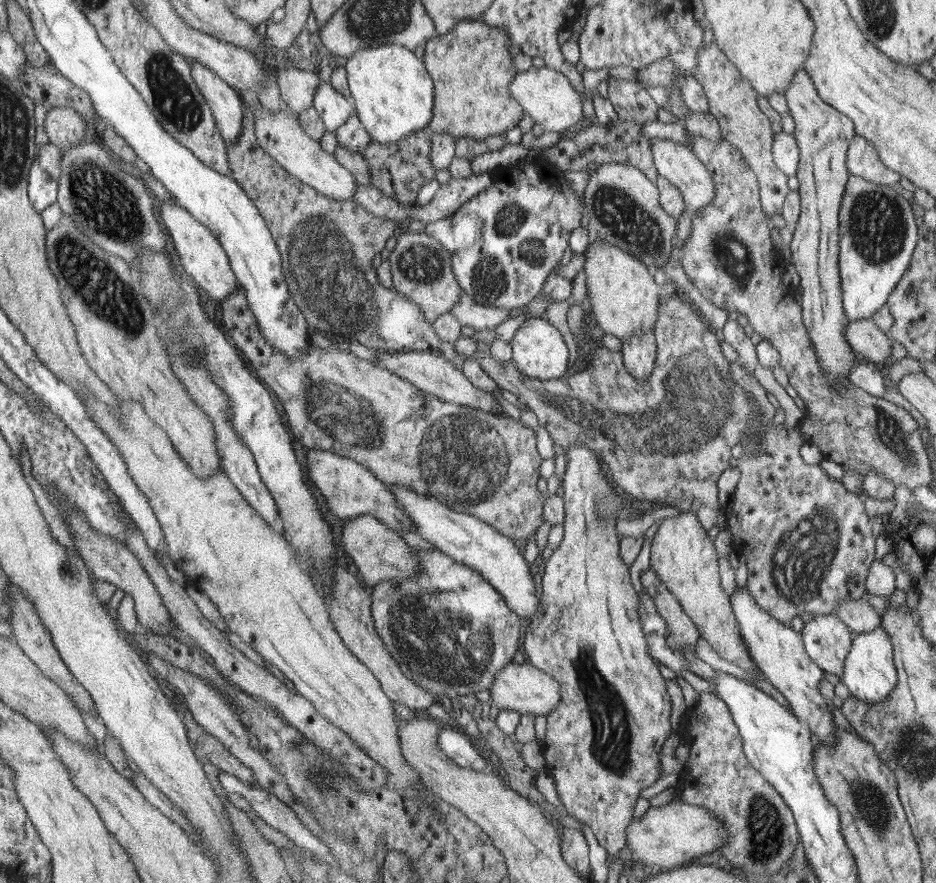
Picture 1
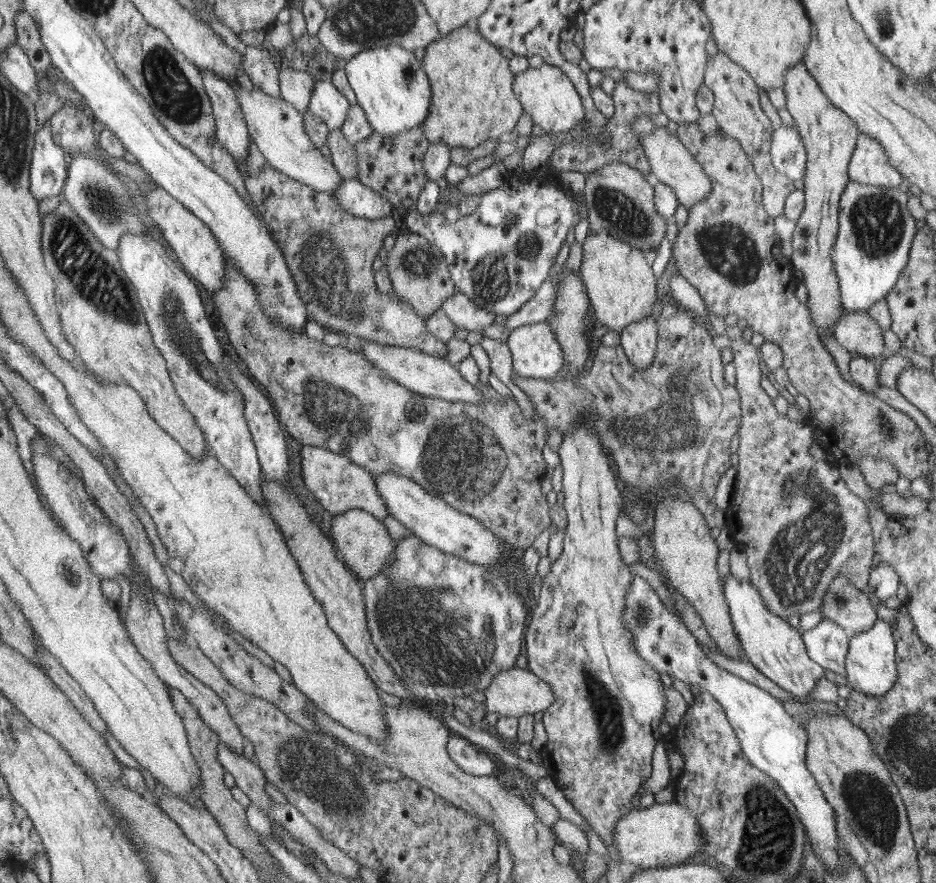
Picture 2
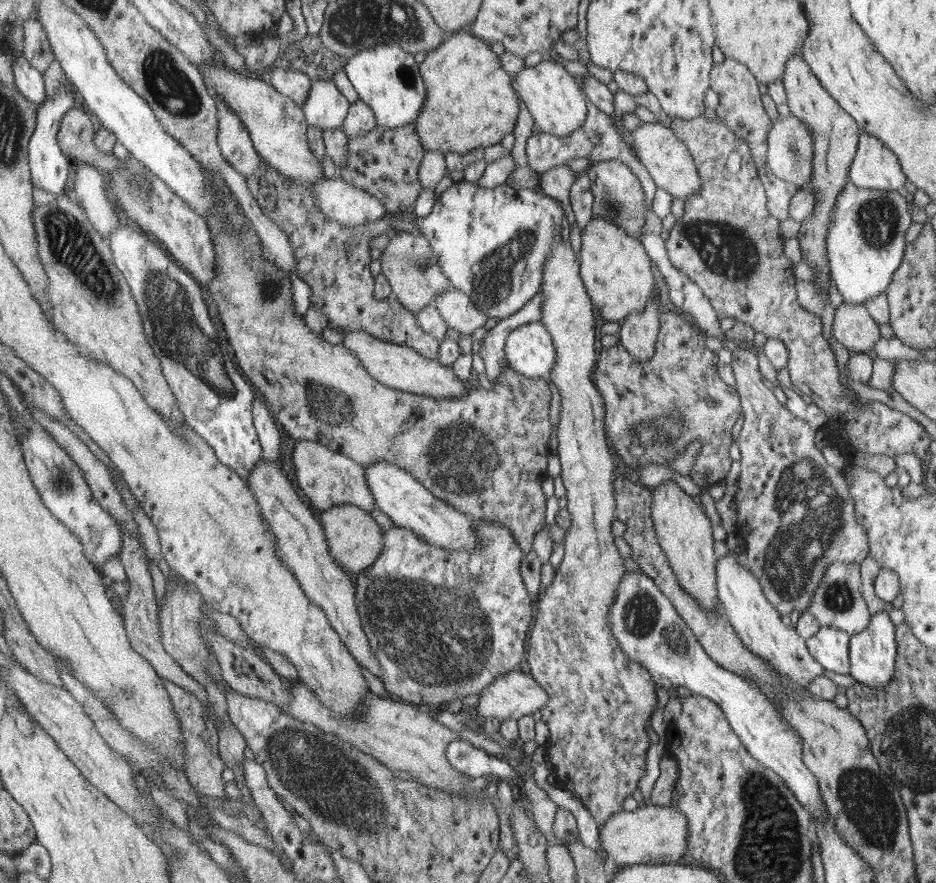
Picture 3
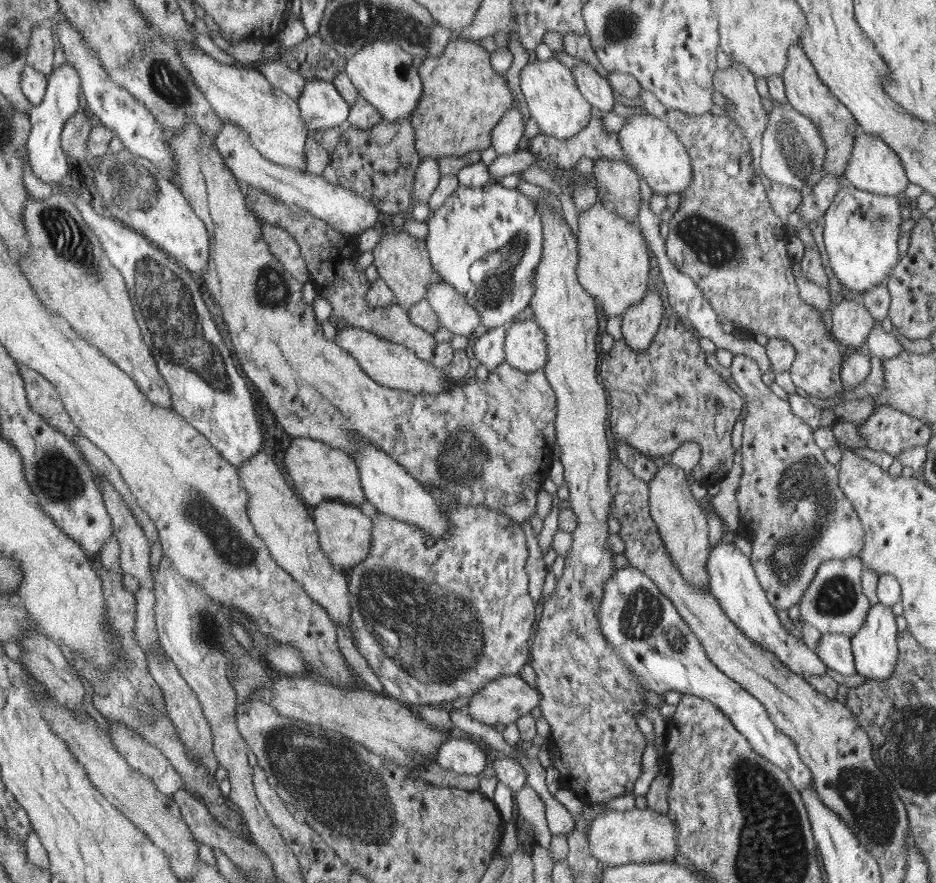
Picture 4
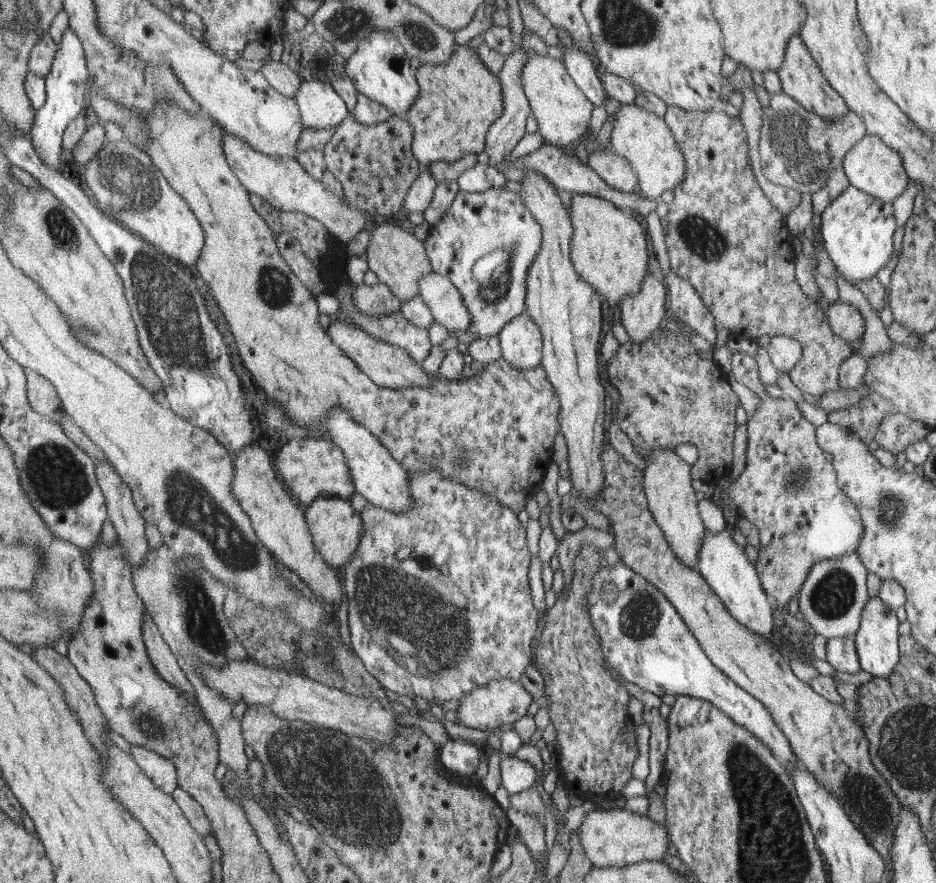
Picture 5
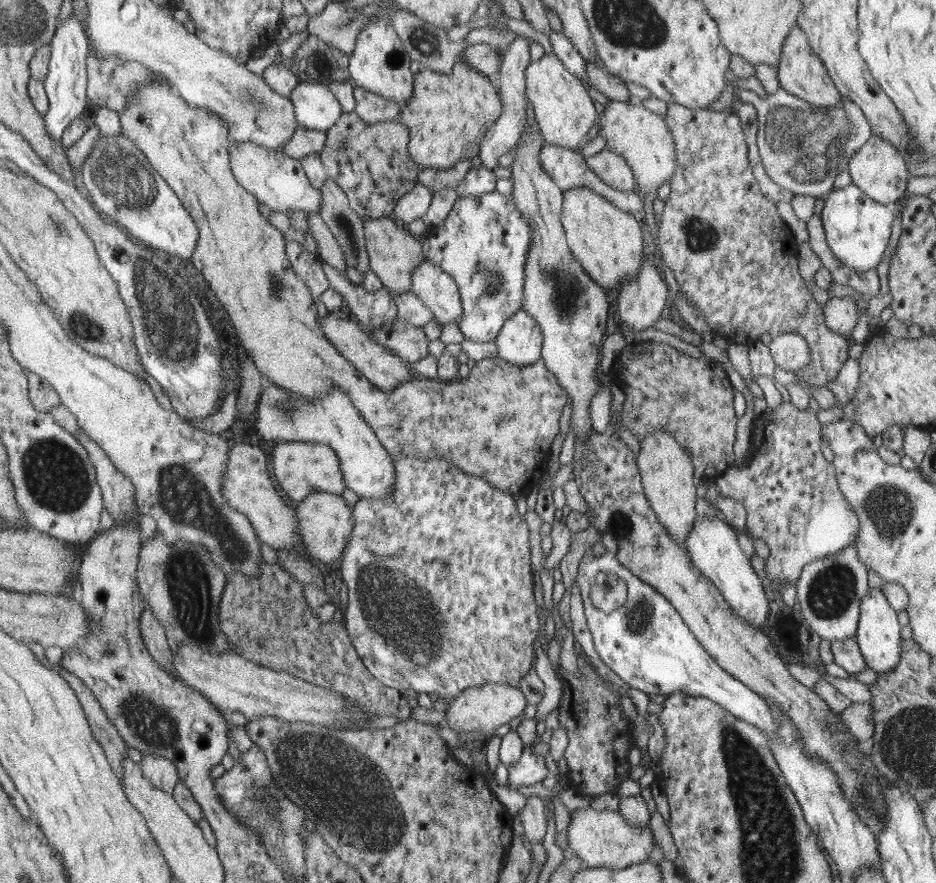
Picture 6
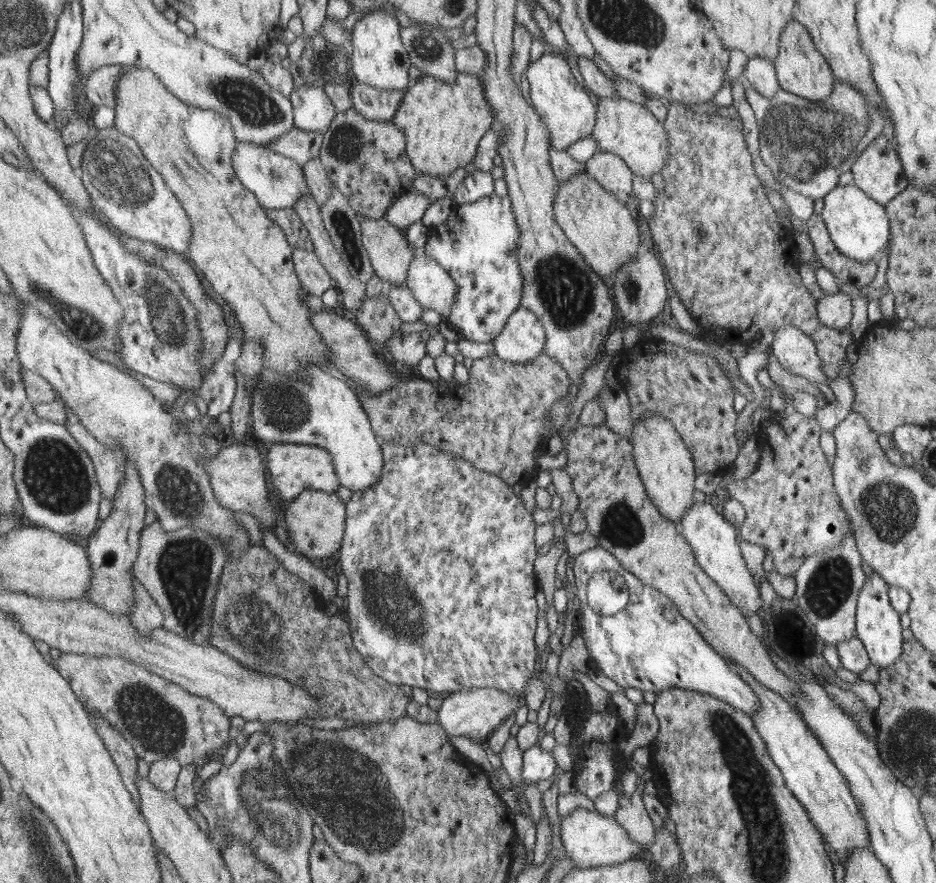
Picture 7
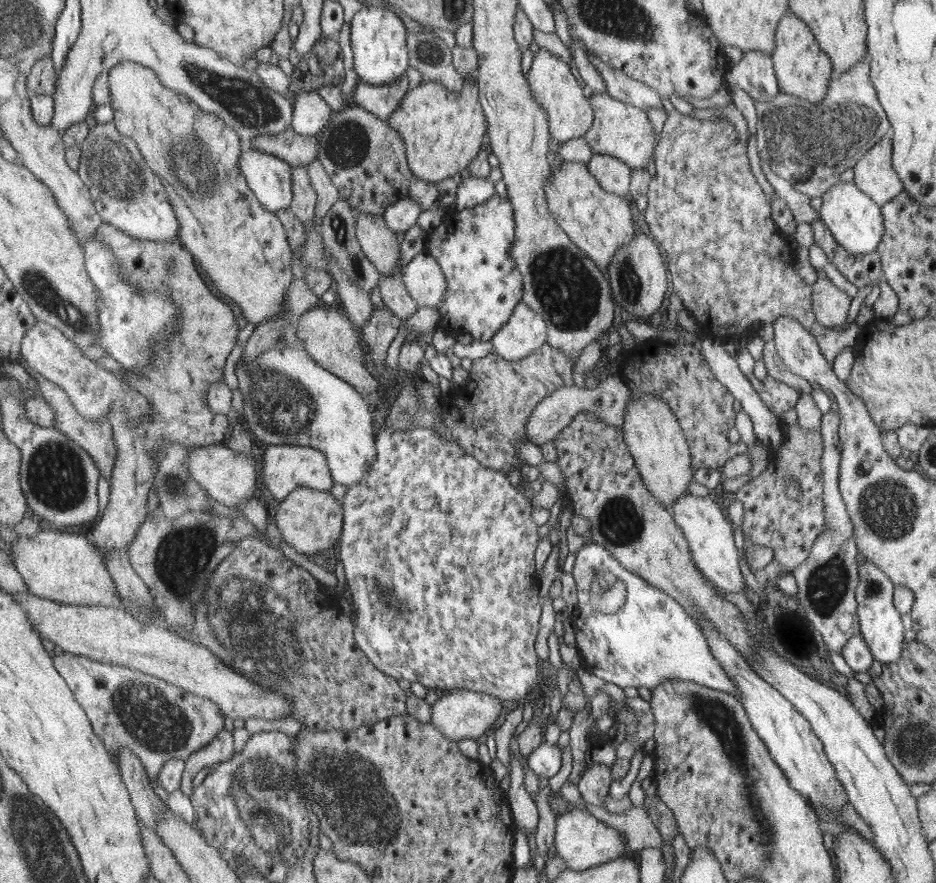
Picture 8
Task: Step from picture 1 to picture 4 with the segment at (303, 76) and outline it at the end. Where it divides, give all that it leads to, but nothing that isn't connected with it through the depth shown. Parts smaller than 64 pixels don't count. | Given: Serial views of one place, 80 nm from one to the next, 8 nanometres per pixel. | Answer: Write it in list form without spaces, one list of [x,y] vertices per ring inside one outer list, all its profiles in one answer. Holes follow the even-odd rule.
[[[275,59],[260,64],[257,70],[265,76],[270,86],[278,88],[279,91],[289,95],[295,101],[304,90],[305,80],[303,76],[286,67],[284,63],[278,63]]]

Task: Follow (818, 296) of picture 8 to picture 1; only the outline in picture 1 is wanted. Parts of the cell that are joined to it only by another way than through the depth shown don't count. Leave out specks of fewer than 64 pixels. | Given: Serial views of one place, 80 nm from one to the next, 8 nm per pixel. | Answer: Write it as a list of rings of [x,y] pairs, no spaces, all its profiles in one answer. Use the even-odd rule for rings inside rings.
[[[871,318],[848,320],[844,326],[843,334],[846,343],[860,360],[882,368],[888,365],[891,339],[888,334],[875,326]]]

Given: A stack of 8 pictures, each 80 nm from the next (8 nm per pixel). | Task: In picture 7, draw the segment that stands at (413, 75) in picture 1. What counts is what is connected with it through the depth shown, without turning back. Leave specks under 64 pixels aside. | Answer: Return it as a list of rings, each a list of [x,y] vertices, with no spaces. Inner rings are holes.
[[[371,11],[354,22],[350,35],[351,81],[377,89],[404,92],[410,60],[407,60],[408,52],[402,45],[400,26],[395,17],[385,11]]]

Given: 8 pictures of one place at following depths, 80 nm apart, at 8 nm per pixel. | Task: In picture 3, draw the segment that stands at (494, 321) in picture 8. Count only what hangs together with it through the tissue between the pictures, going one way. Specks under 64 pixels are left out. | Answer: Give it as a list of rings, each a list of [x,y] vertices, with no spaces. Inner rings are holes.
[[[463,180],[454,182],[442,192],[427,217],[409,217],[420,235],[427,239],[438,266],[450,281],[451,288],[463,291],[489,318],[497,318],[500,321],[515,314],[540,292],[543,265],[550,256],[550,244],[557,237],[561,237],[562,216],[572,220],[573,215],[569,208],[562,208],[562,214],[558,207],[562,202],[542,193],[539,195],[533,188],[515,188],[506,183],[492,189],[484,189]]]

